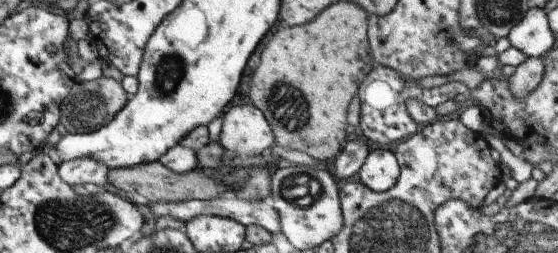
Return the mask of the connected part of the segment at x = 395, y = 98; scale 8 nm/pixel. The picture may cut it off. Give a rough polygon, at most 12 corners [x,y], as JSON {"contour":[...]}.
{"contour":[[374,65],[357,90],[361,138],[372,148],[408,138],[406,100],[434,108],[466,98],[466,85],[432,89]]}

